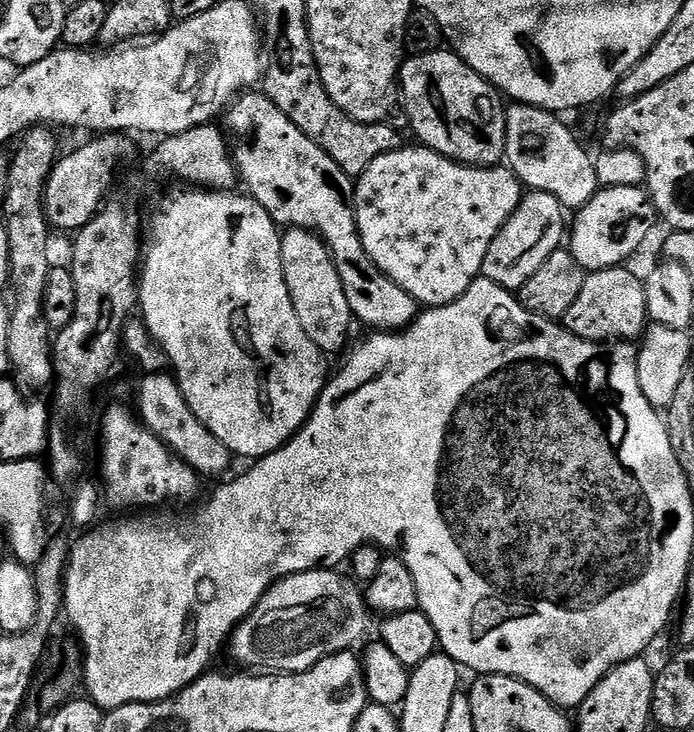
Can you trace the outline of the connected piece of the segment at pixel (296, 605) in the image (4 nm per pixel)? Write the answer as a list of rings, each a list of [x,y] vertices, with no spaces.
[[[317,570],[314,572],[299,572],[293,576],[285,576],[279,580],[272,589],[260,599],[258,606],[254,606],[254,610],[248,617],[232,631],[230,641],[230,649],[232,648],[232,656],[241,664],[244,670],[259,670],[264,674],[291,674],[294,672],[309,672],[310,669],[318,662],[322,662],[328,656],[333,656],[336,652],[347,652],[353,647],[352,643],[363,634],[368,628],[368,616],[370,617],[370,609],[364,602],[363,591],[347,575],[339,576],[341,573],[336,570]]]

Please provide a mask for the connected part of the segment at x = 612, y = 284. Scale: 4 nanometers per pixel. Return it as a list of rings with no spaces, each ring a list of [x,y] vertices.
[[[617,266],[585,275],[582,294],[578,294],[578,302],[570,306],[566,327],[583,340],[636,342],[643,337],[649,320],[645,281],[636,277],[628,266]]]

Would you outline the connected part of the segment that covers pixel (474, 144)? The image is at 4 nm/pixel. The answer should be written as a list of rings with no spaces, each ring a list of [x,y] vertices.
[[[441,50],[422,54],[409,55],[400,66],[400,91],[402,108],[408,111],[408,120],[416,131],[421,145],[454,160],[457,164],[473,166],[496,166],[504,160],[506,146],[506,104],[496,87],[484,80],[462,58],[451,50]]]

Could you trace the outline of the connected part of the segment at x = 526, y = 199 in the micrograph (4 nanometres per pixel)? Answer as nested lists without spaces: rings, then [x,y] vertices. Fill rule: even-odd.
[[[525,191],[520,197],[520,205],[510,214],[510,218],[498,230],[490,250],[486,250],[486,262],[482,273],[489,284],[497,284],[509,290],[518,290],[530,282],[530,277],[565,243],[566,210],[554,198],[554,194]]]

